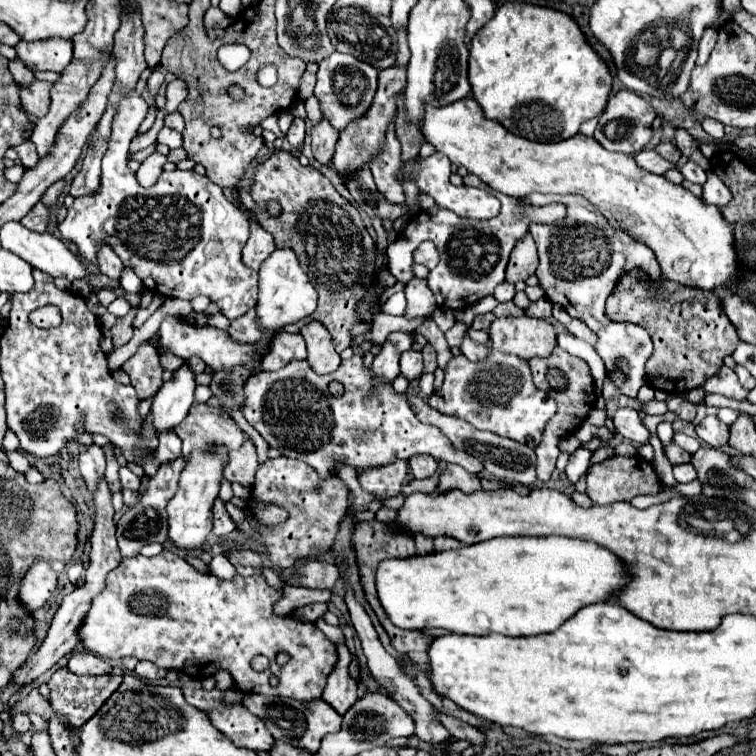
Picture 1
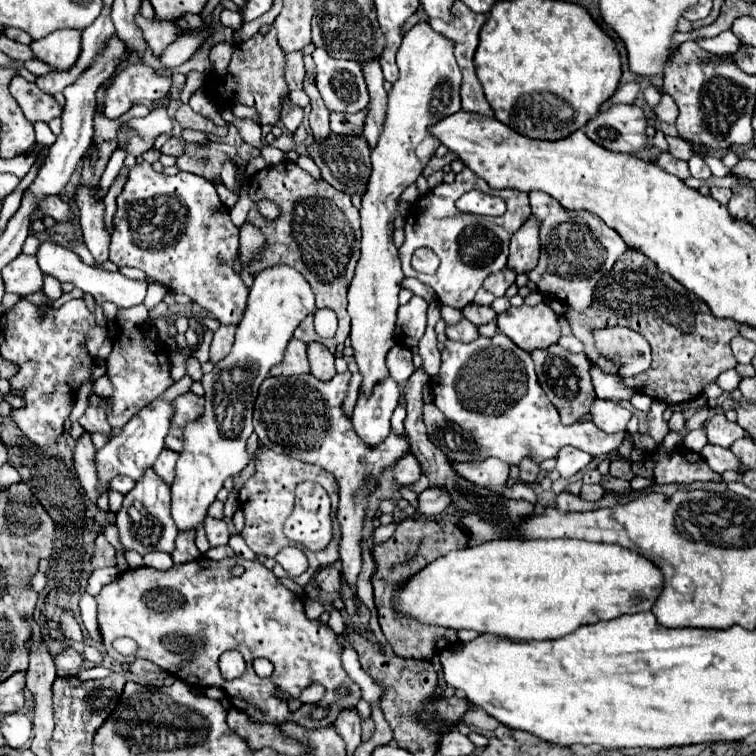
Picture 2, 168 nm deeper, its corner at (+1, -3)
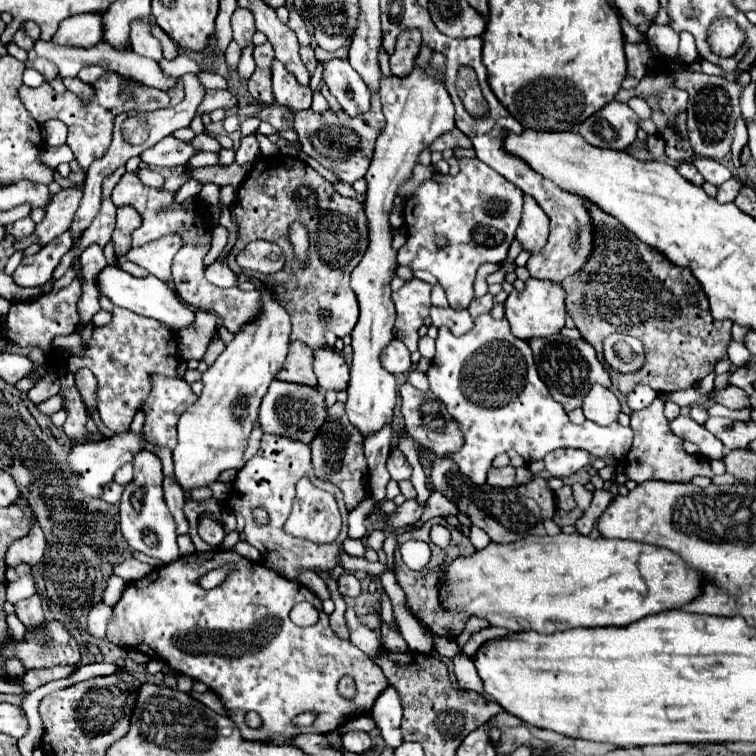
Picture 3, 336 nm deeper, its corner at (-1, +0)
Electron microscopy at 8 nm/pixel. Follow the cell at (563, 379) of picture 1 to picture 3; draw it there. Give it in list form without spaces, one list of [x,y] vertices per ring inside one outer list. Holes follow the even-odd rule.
[[[551,335],[551,337],[533,337],[529,341],[537,365],[537,373],[547,385],[551,397],[563,405],[563,409],[569,413],[577,407],[581,407],[583,397],[587,389],[593,383],[601,383],[603,387],[611,387],[609,371],[603,367],[603,363],[597,359],[595,349],[585,339],[567,339],[563,335]]]

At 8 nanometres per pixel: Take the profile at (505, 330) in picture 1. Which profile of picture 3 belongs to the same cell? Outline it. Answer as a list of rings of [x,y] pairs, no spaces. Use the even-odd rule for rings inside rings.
[[[529,277],[523,291],[511,291],[505,301],[505,317],[511,323],[515,337],[527,341],[531,337],[551,337],[565,327],[565,289],[555,281],[539,281]]]

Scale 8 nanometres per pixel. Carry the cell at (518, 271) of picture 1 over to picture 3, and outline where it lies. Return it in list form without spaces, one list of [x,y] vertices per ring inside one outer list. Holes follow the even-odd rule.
[[[525,195],[517,239],[521,241],[523,249],[531,253],[539,253],[547,241],[547,235],[549,235],[549,217],[531,195]]]

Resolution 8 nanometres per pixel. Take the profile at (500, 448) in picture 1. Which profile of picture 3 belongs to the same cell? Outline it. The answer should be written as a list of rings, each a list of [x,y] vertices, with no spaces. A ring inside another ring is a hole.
[[[411,383],[401,385],[401,413],[405,417],[405,429],[407,433],[427,451],[443,457],[447,453],[453,453],[455,449],[461,449],[463,445],[463,433],[459,431],[459,425],[453,421],[453,417],[447,413],[445,405],[433,397],[431,391],[417,391]]]

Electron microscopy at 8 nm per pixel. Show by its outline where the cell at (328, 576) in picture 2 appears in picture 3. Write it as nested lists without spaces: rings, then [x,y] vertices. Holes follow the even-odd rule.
[[[343,573],[337,577],[339,591],[345,597],[359,597],[361,595],[361,581],[353,573]]]

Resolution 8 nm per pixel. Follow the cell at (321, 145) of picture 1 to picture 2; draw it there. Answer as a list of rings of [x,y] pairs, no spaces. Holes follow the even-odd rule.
[[[309,74],[305,76],[305,92],[311,98],[311,112],[309,112],[311,134],[313,134],[315,142],[323,142],[331,134],[331,128],[329,128],[329,110],[325,108],[323,100],[321,100],[317,88],[315,88],[315,80]]]

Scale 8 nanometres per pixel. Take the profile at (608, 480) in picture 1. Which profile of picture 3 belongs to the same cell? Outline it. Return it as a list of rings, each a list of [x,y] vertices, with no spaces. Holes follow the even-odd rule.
[[[573,485],[571,489],[573,489],[573,497],[575,497],[577,507],[579,507],[579,509],[587,509],[587,507],[591,505],[591,497],[593,497],[593,495],[591,495],[583,485]]]

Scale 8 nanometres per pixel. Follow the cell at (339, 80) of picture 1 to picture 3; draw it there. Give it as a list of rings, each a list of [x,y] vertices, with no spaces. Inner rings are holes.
[[[325,61],[323,79],[345,113],[359,115],[369,111],[369,89],[349,61]]]

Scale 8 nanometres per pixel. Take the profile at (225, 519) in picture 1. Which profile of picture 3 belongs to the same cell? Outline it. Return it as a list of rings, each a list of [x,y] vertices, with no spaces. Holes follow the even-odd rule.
[[[201,517],[199,519],[199,537],[205,543],[209,543],[211,547],[217,547],[223,541],[225,531],[223,531],[223,527],[221,527],[219,521],[215,521],[211,517]]]

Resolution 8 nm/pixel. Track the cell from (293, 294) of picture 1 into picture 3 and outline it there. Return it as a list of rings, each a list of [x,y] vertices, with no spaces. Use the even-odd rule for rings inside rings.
[[[261,289],[261,315],[245,325],[225,347],[217,361],[203,373],[203,393],[179,417],[179,443],[173,449],[175,477],[185,491],[191,487],[211,485],[225,469],[243,467],[243,451],[249,433],[257,421],[259,405],[287,357],[291,317],[275,299],[273,289]]]

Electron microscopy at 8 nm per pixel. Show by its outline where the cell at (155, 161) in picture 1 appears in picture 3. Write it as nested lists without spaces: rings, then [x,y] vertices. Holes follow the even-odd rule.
[[[171,135],[153,145],[151,149],[145,149],[139,155],[139,159],[149,167],[175,167],[175,165],[187,165],[189,159],[197,153],[199,153],[197,147],[183,143]]]

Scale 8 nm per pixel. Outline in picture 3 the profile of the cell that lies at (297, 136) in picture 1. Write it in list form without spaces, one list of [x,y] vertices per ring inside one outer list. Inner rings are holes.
[[[273,61],[273,95],[281,105],[289,107],[293,113],[309,109],[311,93],[313,91],[309,87],[297,83],[293,73],[289,73],[281,61]]]

